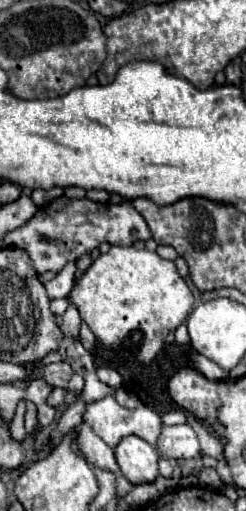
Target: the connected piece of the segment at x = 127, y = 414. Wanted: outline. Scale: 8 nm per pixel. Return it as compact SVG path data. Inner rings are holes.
M112 396L90 404L84 412L84 420L92 426L94 434L100 436L110 448L116 448L118 442L130 434L154 446L162 428L160 416L148 406L128 410L122 408Z

